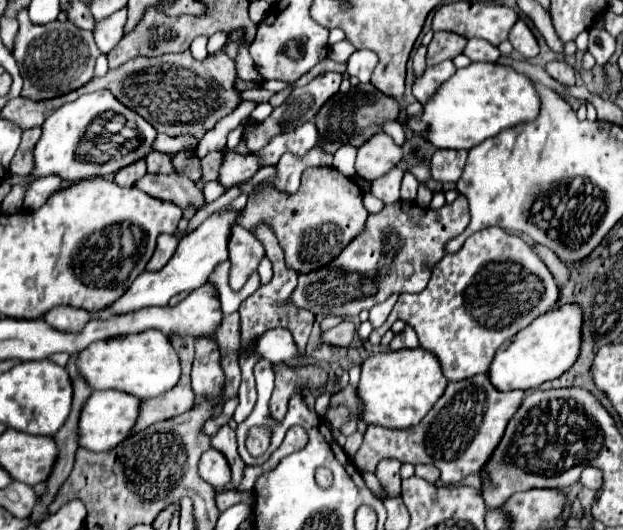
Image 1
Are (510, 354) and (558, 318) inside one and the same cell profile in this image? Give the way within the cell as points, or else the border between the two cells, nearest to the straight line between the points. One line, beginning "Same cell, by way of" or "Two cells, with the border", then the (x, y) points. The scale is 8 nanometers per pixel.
Same cell, by way of (533, 351)

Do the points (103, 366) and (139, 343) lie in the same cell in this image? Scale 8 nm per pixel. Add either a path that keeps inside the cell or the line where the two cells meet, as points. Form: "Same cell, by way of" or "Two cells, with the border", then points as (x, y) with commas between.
Same cell, by way of (121, 358)

